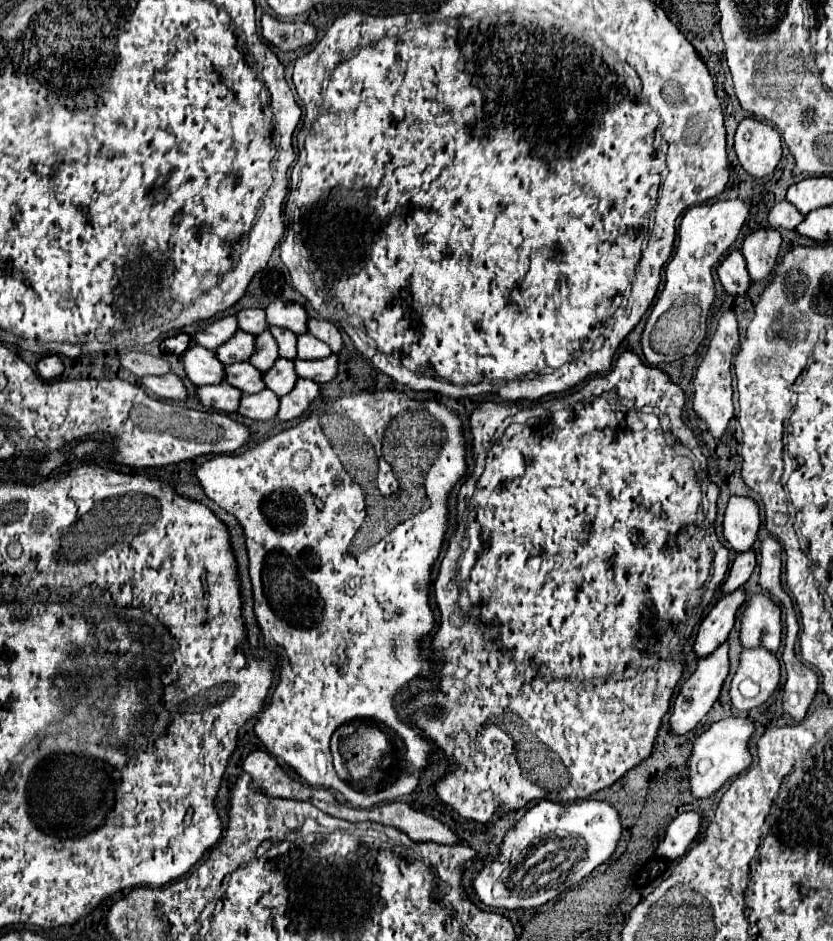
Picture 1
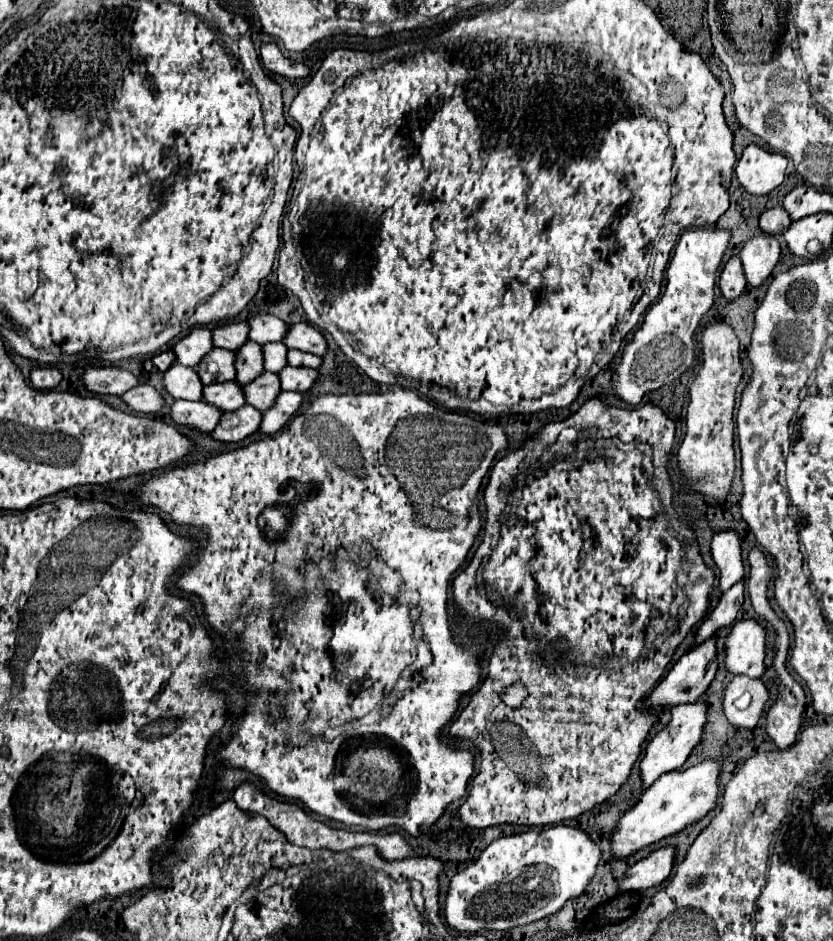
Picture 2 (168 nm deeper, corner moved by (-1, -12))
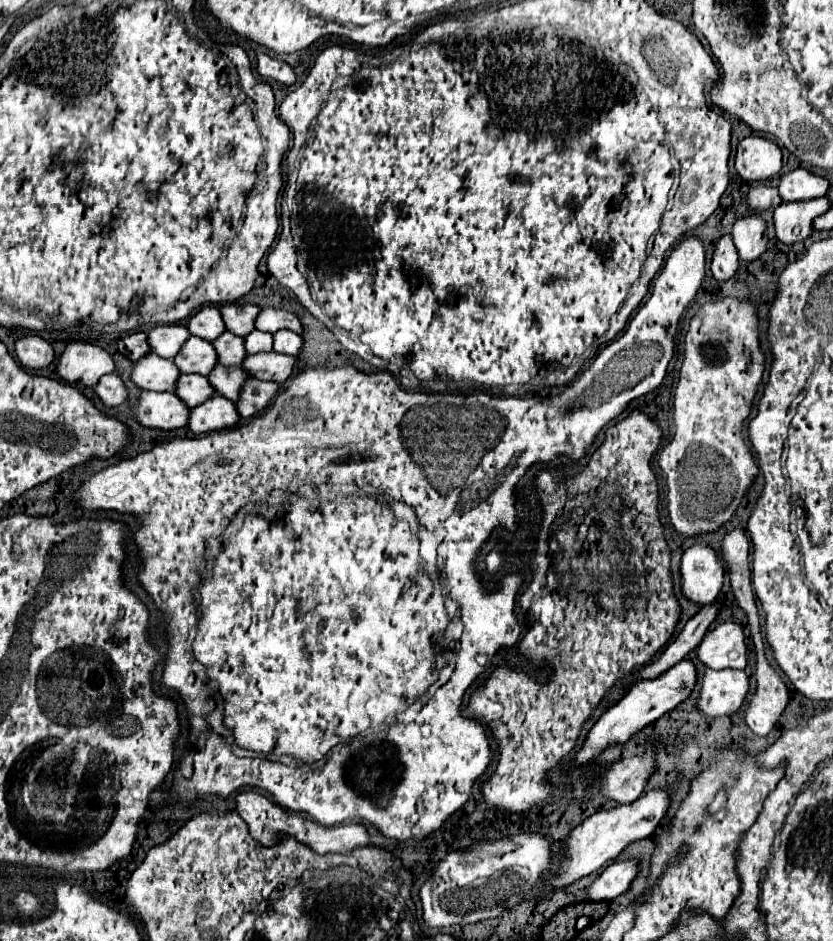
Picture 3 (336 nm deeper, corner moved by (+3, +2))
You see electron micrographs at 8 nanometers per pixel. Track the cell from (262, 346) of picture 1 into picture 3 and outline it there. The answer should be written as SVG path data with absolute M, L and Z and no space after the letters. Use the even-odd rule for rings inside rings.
M220 334L216 338L216 342L212 342L212 346L216 348L216 356L218 356L218 364L224 366L240 366L240 358L246 356L244 350L244 340L236 338L234 334Z

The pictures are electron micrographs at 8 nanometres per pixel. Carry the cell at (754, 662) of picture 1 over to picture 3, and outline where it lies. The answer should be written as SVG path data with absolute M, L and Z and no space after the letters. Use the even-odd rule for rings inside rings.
M706 670L702 678L700 696L696 700L698 712L718 718L740 710L748 694L748 676L738 670Z

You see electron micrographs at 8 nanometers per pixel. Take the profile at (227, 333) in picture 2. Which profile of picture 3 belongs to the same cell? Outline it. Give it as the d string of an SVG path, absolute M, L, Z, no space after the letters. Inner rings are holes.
M212 306L202 308L198 314L194 314L188 322L190 336L198 336L202 340L218 338L220 332L224 332L224 322L220 322L220 312Z

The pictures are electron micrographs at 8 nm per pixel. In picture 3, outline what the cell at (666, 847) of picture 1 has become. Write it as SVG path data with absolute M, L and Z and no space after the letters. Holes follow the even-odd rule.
M612 862L602 876L598 876L588 888L588 900L592 902L610 902L616 896L624 894L630 882L636 878L636 862Z

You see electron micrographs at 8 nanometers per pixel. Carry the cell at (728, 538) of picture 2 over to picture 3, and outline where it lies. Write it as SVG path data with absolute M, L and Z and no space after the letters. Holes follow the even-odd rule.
M698 544L682 554L680 592L698 606L712 604L724 582L724 564L710 546Z

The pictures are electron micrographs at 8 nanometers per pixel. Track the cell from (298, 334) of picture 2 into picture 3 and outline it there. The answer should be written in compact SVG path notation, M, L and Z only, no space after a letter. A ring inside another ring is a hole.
M262 308L254 326L256 330L268 332L268 334L276 334L278 330L292 330L296 334L302 334L300 320L292 312L278 310L278 308Z

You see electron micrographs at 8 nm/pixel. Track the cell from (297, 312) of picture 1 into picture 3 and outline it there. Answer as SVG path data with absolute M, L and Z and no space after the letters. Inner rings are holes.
M226 304L220 306L220 316L224 320L224 326L228 332L232 332L234 336L244 338L246 334L250 334L254 330L254 320L256 314L260 310L260 306L254 304Z

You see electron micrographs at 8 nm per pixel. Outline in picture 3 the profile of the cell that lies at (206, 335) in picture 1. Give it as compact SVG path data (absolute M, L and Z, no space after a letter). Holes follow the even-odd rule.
M182 324L154 326L146 332L146 336L148 336L150 352L168 360L172 360L176 356L176 350L180 350L180 346L190 338L186 326Z

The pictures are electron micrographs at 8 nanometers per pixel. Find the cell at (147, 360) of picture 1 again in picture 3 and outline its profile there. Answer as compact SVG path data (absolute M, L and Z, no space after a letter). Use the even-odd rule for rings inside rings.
M70 342L56 364L56 374L64 382L80 386L94 386L104 374L110 372L114 372L110 354L88 342Z

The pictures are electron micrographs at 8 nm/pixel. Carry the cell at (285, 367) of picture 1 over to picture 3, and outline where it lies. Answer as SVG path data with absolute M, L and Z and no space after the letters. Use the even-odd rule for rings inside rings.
M218 364L208 374L208 380L220 396L236 402L236 394L240 394L240 386L248 378L244 378L244 374L240 374L240 366L222 366L222 364Z

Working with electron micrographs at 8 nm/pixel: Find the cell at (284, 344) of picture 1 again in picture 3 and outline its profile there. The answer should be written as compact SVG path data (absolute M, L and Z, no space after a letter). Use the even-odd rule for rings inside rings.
M254 330L244 338L244 348L248 354L268 352L268 350L272 350L272 334L264 334L264 332Z

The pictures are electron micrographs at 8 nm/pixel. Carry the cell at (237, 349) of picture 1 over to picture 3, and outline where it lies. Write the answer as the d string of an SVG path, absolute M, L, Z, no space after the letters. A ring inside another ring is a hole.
M188 338L172 362L182 374L208 376L208 370L216 364L216 352L212 350L212 344L202 338Z

